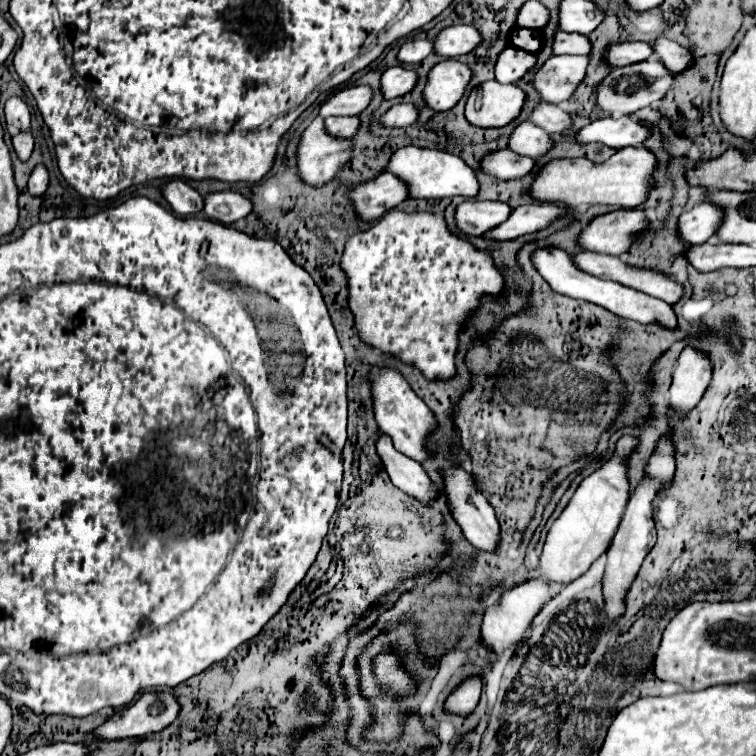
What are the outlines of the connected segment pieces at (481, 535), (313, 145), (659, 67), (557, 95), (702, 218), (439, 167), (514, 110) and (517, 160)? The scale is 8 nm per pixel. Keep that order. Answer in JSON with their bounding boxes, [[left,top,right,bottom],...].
[[444,464,500,552],[298,116,352,186],[596,60,674,114],[534,56,588,104],[680,202,724,244],[386,146,480,198],[466,80,526,128],[480,148,536,180]]

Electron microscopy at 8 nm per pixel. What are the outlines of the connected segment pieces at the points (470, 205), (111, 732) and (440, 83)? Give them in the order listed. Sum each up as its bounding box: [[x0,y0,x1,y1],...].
[[456,200,512,236],[96,690,180,740],[424,60,472,112]]

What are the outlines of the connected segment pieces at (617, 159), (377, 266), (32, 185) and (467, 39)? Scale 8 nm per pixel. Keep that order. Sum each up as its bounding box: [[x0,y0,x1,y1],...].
[[530,146,656,208],[340,210,506,380],[28,164,48,196],[434,26,482,58]]

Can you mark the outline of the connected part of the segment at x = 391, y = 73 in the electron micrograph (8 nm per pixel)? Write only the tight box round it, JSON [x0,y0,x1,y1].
[382,66,418,100]

